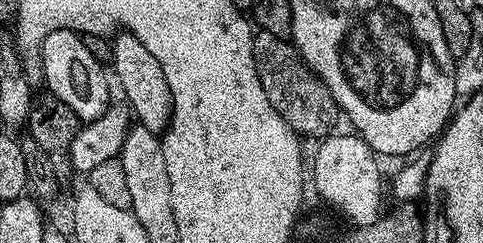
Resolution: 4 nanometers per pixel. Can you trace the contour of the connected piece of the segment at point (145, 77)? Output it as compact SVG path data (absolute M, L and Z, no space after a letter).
M119 32L114 35L112 46L112 60L109 63L113 71L113 78L119 81L123 89L126 105L129 107L134 121L138 125L149 128L149 132L162 135L171 124L173 100L169 92L169 83L165 80L165 72L161 72L161 64L145 49L145 44L137 40L135 34Z

